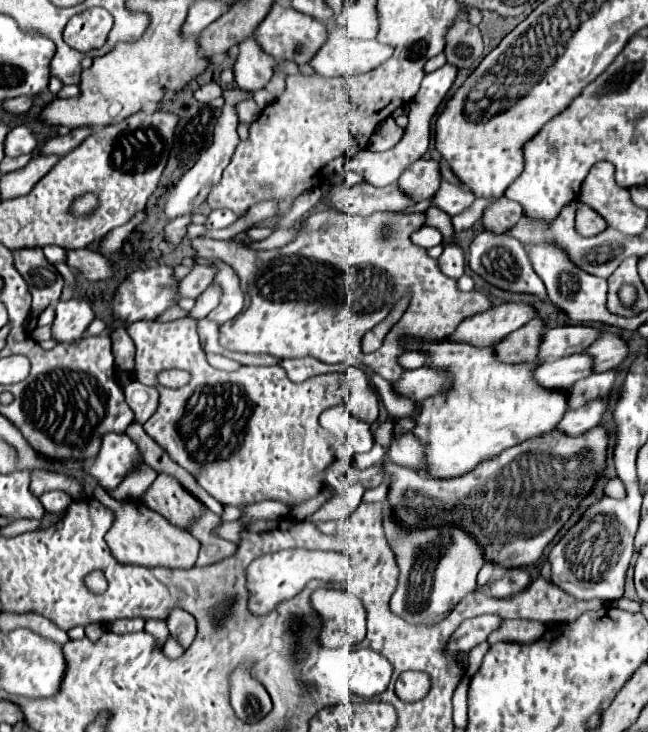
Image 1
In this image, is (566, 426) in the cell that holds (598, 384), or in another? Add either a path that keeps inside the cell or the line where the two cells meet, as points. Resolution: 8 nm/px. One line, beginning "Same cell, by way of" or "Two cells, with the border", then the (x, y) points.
Two cells, with the border (569, 409), (577, 410), (578, 408), (581, 408), (583, 405), (586, 405), (588, 402), (598, 399), (599, 397), (608, 397)

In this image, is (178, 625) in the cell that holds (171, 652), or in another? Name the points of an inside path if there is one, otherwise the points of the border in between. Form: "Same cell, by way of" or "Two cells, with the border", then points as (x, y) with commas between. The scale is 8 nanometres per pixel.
Two cells, with the border (169, 635), (174, 636), (174, 638), (176, 638), (176, 640), (178, 640), (178, 642), (185, 649)

